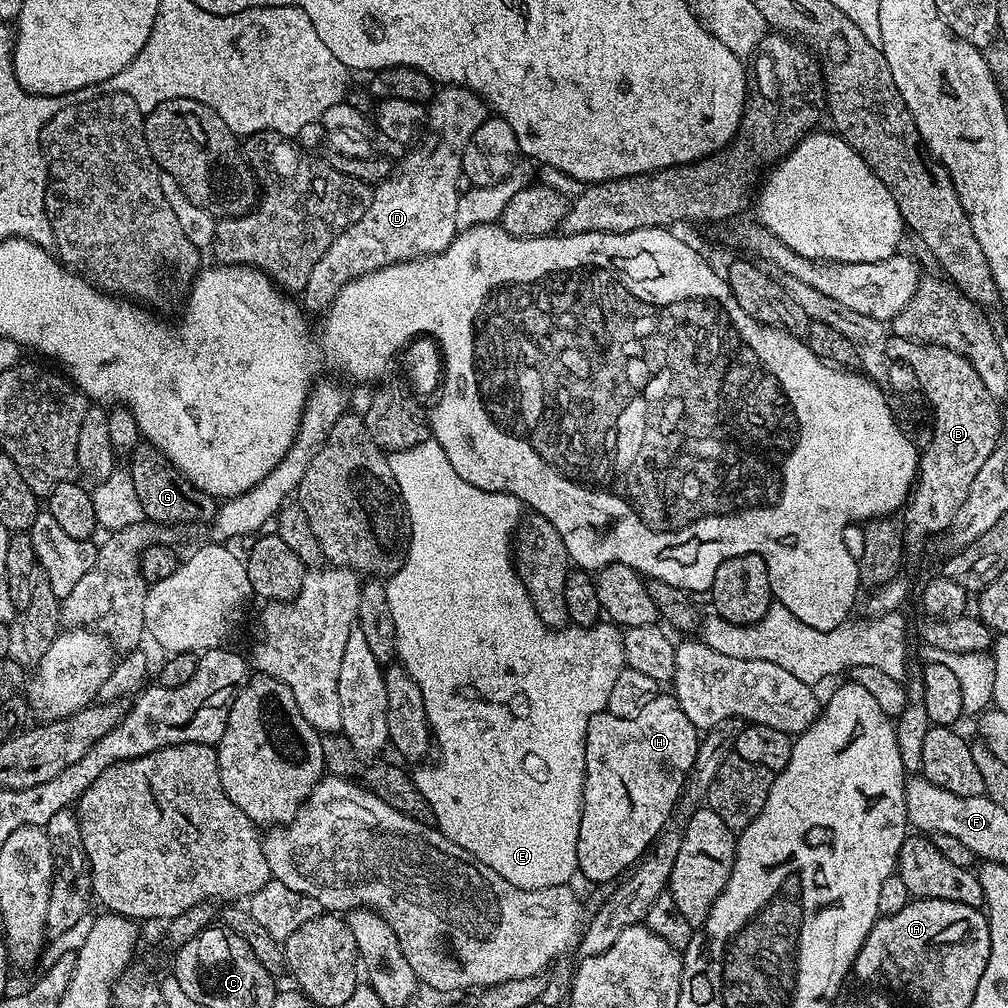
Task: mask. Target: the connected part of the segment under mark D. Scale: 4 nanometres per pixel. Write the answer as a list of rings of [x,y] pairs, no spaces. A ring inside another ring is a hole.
[[[444,86],[433,95],[426,108],[426,131],[419,143],[411,149],[413,152],[401,164],[395,165],[392,175],[373,187],[372,201],[366,214],[362,214],[362,218],[358,218],[354,226],[338,234],[338,238],[330,242],[326,254],[322,254],[318,262],[314,262],[314,270],[310,270],[310,278],[302,293],[305,309],[326,310],[331,306],[332,299],[342,290],[342,286],[346,286],[356,277],[396,264],[399,260],[419,260],[421,256],[433,256],[435,252],[441,252],[446,250],[446,246],[450,246],[458,231],[456,215],[458,198],[462,191],[464,148],[470,142],[474,130],[478,130],[478,126],[483,120],[489,119],[489,116],[489,105],[469,88]]]

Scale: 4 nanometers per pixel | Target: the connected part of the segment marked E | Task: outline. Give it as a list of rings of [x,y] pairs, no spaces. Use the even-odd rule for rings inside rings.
[[[429,438],[426,442],[410,446],[401,452],[391,453],[388,456],[388,465],[394,474],[396,489],[404,502],[406,523],[410,529],[404,565],[386,580],[390,610],[394,610],[396,654],[405,670],[414,679],[426,685],[428,725],[432,728],[435,747],[440,747],[440,765],[437,768],[420,768],[417,772],[415,770],[416,786],[425,795],[429,807],[436,816],[435,827],[439,828],[446,838],[462,846],[462,850],[474,854],[478,862],[486,862],[486,866],[490,866],[494,874],[502,874],[506,882],[526,890],[568,884],[571,876],[575,877],[578,872],[576,847],[584,801],[586,730],[590,726],[590,718],[607,709],[610,690],[618,674],[626,666],[621,629],[611,622],[601,622],[592,628],[565,626],[555,629],[544,625],[542,618],[538,618],[536,607],[530,602],[530,594],[516,572],[514,563],[514,533],[522,519],[520,499],[505,492],[487,492],[466,482],[466,478],[462,478],[462,474],[458,474],[458,470],[450,466],[446,450],[442,450],[435,438]]]

